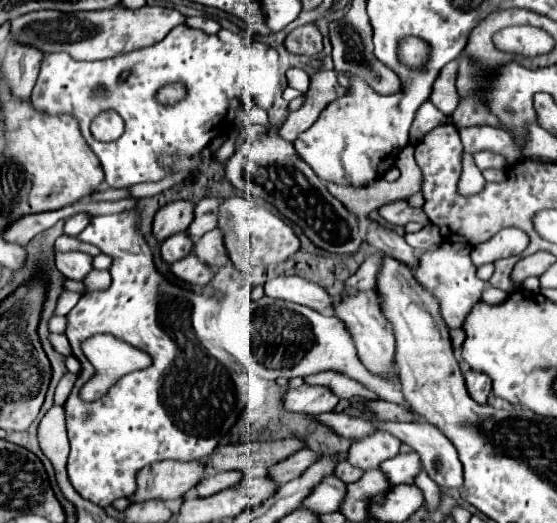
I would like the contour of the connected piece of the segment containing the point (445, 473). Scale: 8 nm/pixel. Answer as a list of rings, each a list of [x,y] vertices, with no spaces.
[[[373,420],[373,424],[393,432],[401,442],[411,446],[421,456],[427,474],[441,488],[461,488],[463,468],[457,450],[443,432],[433,428],[433,424],[381,424],[379,420]]]

